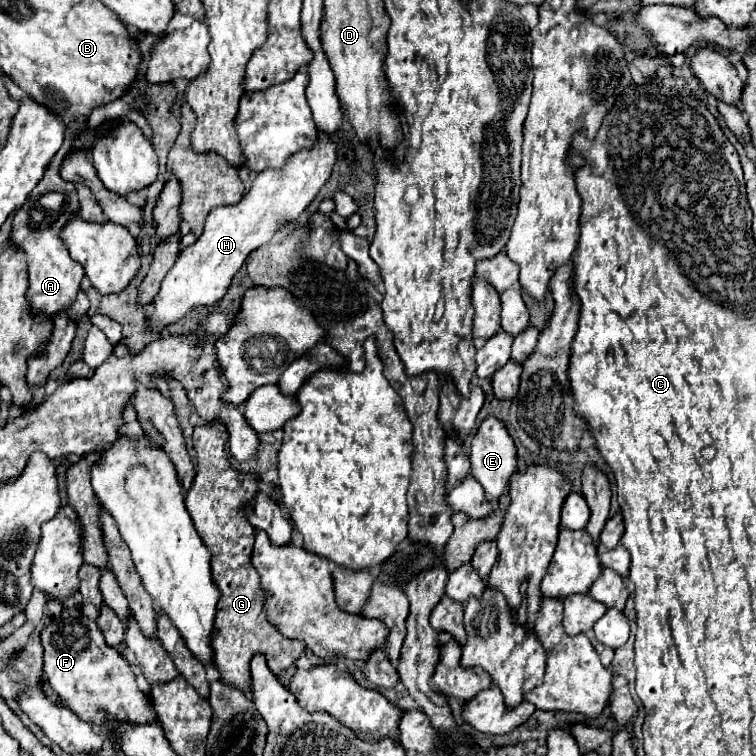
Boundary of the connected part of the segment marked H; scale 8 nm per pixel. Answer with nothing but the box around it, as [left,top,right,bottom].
[150,134,338,330]

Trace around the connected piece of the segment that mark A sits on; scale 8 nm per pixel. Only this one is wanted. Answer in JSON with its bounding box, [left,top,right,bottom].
[8,166,84,316]

